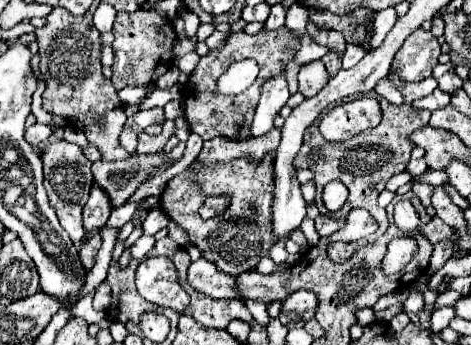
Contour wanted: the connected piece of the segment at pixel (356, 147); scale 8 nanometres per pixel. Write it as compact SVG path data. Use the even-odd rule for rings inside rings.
M371 90L369 94L365 96L371 96L371 98L377 98L379 104L381 104L381 110L383 110L383 118L379 122L379 126L375 128L369 128L369 130L363 130L361 134L353 136L351 140L345 140L345 142L327 142L321 132L317 130L317 124L311 124L311 128L307 128L305 132L305 138L303 138L303 146L299 150L299 154L295 156L293 160L293 166L295 170L301 170L301 168L311 168L311 172L315 174L315 184L317 184L317 208L325 214L329 214L329 210L325 208L323 204L323 198L321 198L321 192L325 188L327 182L331 180L341 180L347 190L349 190L349 198L347 202L343 204L343 208L339 210L341 216L349 214L349 210L353 208L365 208L371 212L371 216L375 220L379 220L379 230L377 232L385 232L387 230L387 212L385 208L379 208L377 206L377 196L383 192L387 180L399 172L405 172L407 164L409 164L409 156L411 156L411 150L413 150L413 144L409 142L409 134L417 128L423 128L427 126L429 122L429 116L431 112L427 110L415 110L411 104L401 104L401 106L395 106L391 102L387 102L383 96L379 96L375 90ZM311 148L323 148L323 158L319 162L309 162L307 160L307 154L311 152Z

